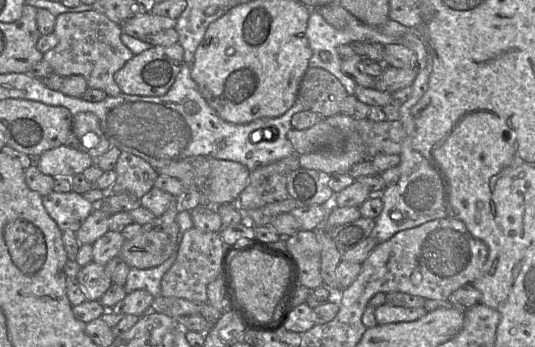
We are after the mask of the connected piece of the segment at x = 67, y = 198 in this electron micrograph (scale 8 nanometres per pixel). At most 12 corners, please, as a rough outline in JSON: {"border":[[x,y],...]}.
{"border":[[81,194],[42,197],[61,231],[77,232],[95,206]]}

